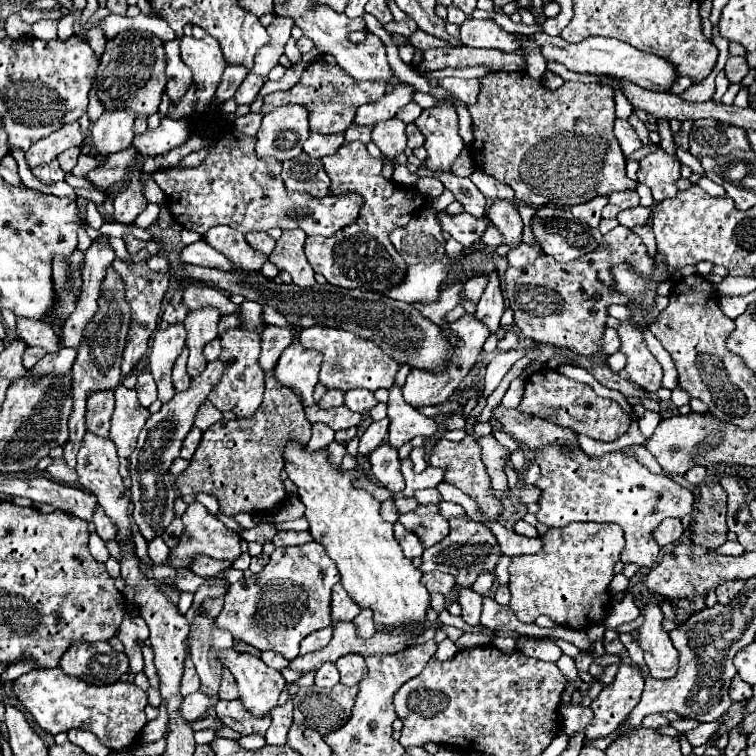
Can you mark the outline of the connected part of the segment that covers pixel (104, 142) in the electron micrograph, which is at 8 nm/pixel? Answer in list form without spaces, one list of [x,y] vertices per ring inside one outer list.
[[[116,109],[114,113],[102,113],[102,117],[92,125],[94,147],[104,153],[116,153],[128,149],[134,139],[134,113],[130,109]]]

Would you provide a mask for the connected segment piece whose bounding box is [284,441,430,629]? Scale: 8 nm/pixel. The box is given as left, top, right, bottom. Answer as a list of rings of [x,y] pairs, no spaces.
[[[288,441],[284,447],[284,469],[298,487],[298,497],[306,507],[304,517],[310,523],[314,541],[322,543],[328,557],[336,561],[348,595],[360,607],[372,609],[374,621],[382,629],[422,623],[430,607],[430,595],[420,583],[422,573],[404,557],[394,539],[392,523],[380,517],[380,501],[362,487],[354,487],[354,481],[364,473],[358,469],[340,473],[340,467],[328,461],[328,447],[308,451],[306,445],[298,441]]]

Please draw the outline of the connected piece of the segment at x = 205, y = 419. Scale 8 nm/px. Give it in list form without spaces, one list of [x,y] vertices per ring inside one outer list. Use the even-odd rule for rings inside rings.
[[[206,401],[200,409],[198,409],[198,413],[196,413],[196,421],[194,421],[194,425],[198,427],[198,429],[208,429],[210,425],[214,425],[216,421],[220,421],[222,419],[222,413],[214,407],[214,405],[210,405],[210,401]]]

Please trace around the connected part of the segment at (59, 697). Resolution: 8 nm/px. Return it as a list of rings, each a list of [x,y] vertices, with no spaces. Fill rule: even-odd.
[[[54,667],[54,669],[34,669],[18,677],[12,685],[12,691],[18,695],[26,711],[32,713],[34,721],[50,735],[58,735],[72,727],[86,729],[94,733],[100,739],[100,743],[112,751],[132,747],[142,727],[148,723],[144,715],[144,707],[148,705],[146,693],[130,681],[118,681],[116,685],[96,687],[78,681],[78,677],[66,677],[62,669]]]

